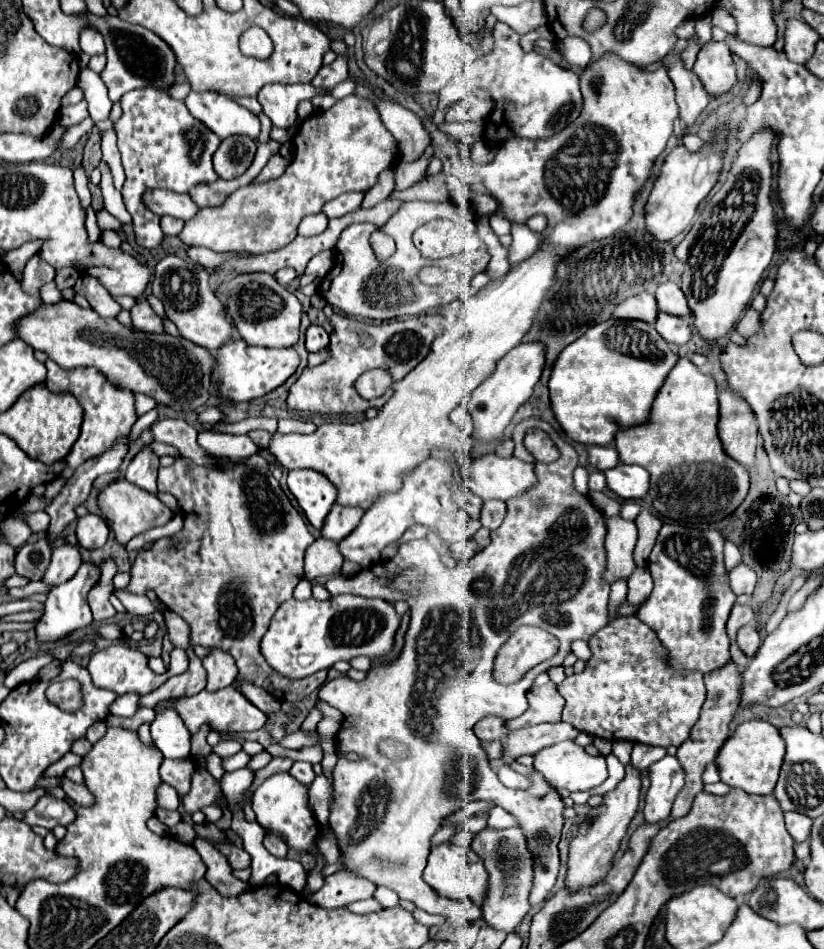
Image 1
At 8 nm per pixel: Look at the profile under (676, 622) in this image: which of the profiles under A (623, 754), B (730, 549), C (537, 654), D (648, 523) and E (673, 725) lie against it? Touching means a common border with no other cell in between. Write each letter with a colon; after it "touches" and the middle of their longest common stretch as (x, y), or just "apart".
A: apart
B: touches (723, 556)
C: apart
D: touches (653, 543)
E: touches (665, 647)

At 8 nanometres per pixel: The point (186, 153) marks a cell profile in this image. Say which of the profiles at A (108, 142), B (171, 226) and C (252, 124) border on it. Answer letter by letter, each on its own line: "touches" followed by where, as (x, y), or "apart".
A: touches (120, 158)
B: touches (161, 227)
C: touches (200, 120)

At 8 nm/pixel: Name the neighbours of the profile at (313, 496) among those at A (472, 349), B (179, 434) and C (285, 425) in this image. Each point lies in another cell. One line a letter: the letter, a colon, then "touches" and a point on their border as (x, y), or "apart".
A: touches (321, 474)
B: apart
C: apart

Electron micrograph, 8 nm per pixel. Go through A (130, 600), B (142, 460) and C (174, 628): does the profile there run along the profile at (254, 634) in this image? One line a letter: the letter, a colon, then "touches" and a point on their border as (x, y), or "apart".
A: touches (134, 592)
B: touches (156, 479)
C: touches (185, 622)

